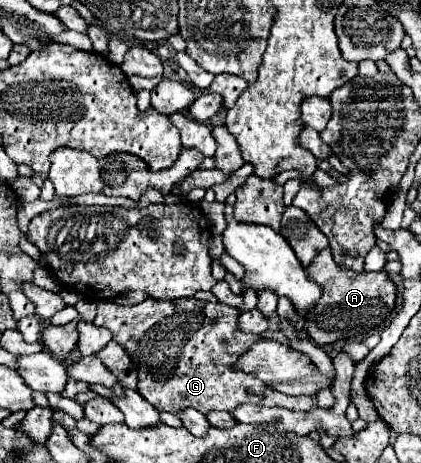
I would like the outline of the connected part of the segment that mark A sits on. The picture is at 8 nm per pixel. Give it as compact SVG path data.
M324 248L312 264L306 268L308 276L322 286L322 298L310 310L306 320L306 330L312 342L326 346L338 340L356 342L360 334L374 332L388 316L396 310L396 284L386 272L352 272L350 268L340 268L332 260L332 250Z

